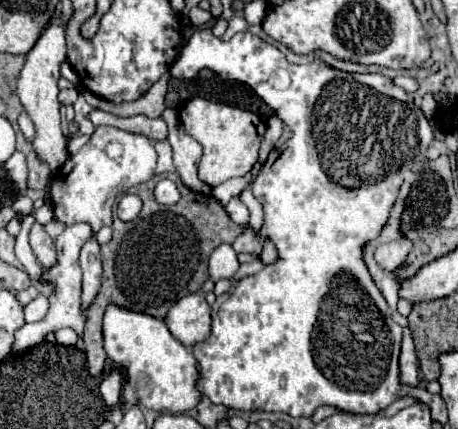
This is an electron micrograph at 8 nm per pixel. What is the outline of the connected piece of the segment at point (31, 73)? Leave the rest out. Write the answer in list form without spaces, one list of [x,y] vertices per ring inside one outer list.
[[[54,16],[50,24],[42,30],[38,42],[34,48],[26,54],[26,64],[20,72],[18,78],[18,98],[32,118],[36,126],[36,138],[34,138],[34,150],[38,156],[48,162],[52,172],[60,170],[60,166],[66,162],[68,152],[66,152],[66,138],[60,128],[60,102],[58,102],[58,78],[60,78],[60,66],[66,60],[66,38],[64,38],[64,24],[62,18]]]

